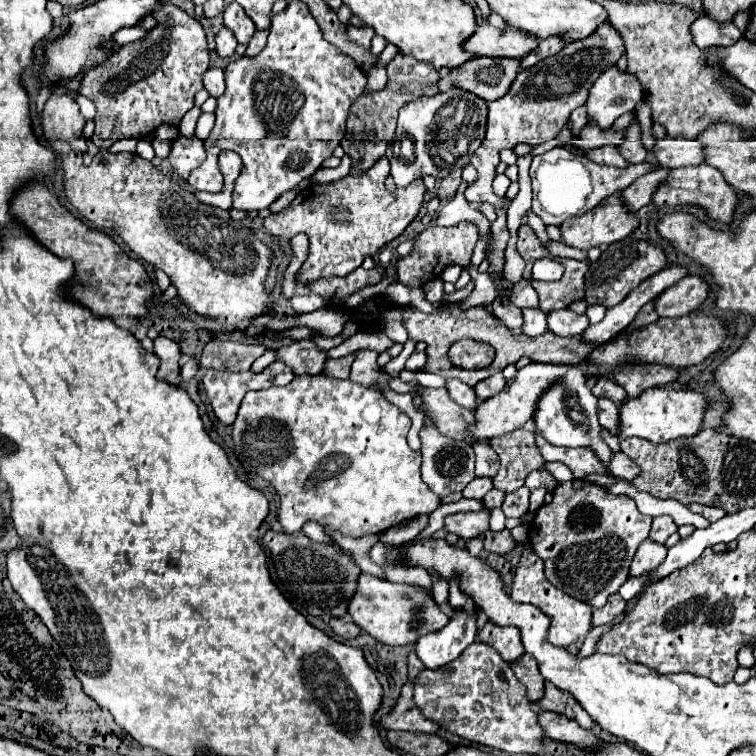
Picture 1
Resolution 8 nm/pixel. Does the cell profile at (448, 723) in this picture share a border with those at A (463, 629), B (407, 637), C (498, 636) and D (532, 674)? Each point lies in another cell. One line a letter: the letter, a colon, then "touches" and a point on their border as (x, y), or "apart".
A: touches (454, 659)
B: apart
C: touches (493, 649)
D: touches (521, 683)

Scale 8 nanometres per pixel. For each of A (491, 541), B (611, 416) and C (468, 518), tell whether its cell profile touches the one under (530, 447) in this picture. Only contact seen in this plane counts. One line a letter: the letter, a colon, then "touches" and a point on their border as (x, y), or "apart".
A: apart
B: apart
C: apart

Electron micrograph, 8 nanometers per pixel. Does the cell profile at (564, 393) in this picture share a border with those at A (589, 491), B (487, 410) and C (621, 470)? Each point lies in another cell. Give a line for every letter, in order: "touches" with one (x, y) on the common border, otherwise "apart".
A: apart
B: touches (546, 390)
C: touches (609, 459)

